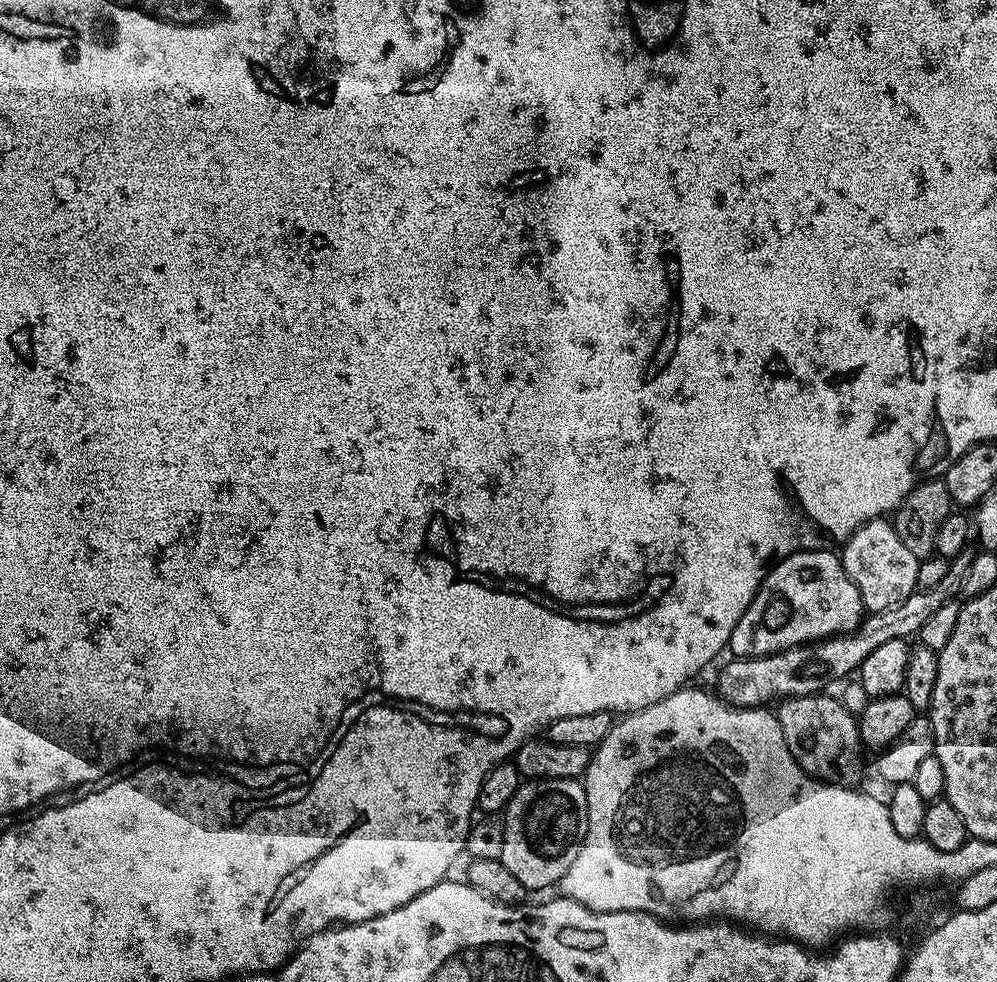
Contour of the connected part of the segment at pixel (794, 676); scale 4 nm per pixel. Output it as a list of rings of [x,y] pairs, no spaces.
[[[971,551],[959,552],[951,560],[948,573],[942,582],[911,592],[905,600],[886,610],[868,612],[855,632],[841,632],[838,636],[813,640],[811,644],[796,644],[769,656],[741,656],[729,659],[729,664],[720,672],[719,695],[726,698],[728,703],[735,704],[737,708],[763,708],[790,696],[810,696],[819,693],[827,689],[824,688],[827,684],[851,677],[863,660],[878,646],[894,639],[907,641],[910,636],[915,637],[941,606],[957,599],[960,583],[966,570],[970,570],[972,558]]]

